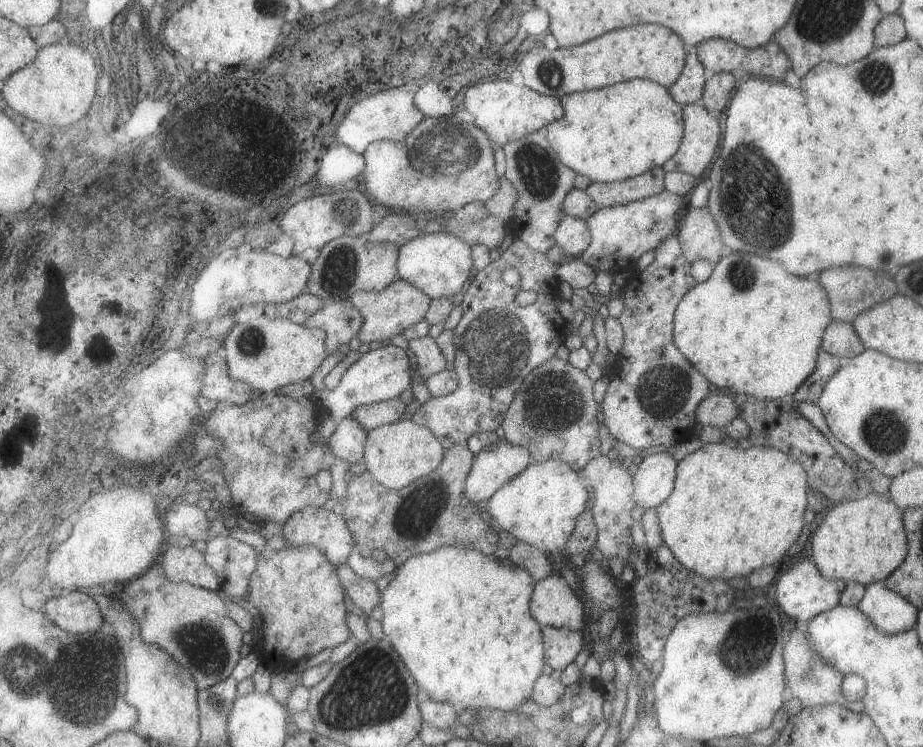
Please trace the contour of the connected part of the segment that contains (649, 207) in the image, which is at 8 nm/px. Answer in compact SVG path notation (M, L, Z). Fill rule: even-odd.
M664 189L657 195L621 205L602 207L587 218L592 242L580 258L597 273L608 271L620 277L631 275L638 259L644 252L655 249L664 239L678 232L680 225L674 214L686 200Z

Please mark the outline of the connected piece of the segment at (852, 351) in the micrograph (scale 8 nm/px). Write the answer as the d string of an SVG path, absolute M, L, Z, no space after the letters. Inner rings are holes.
M836 319L829 322L821 342L822 351L829 352L838 358L842 356L854 358L862 354L864 349L865 346L852 323Z

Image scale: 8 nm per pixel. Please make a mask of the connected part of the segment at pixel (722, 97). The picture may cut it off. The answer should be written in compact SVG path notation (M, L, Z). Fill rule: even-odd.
M714 73L712 78L705 82L703 106L713 114L718 115L730 104L734 84L736 82L732 73Z

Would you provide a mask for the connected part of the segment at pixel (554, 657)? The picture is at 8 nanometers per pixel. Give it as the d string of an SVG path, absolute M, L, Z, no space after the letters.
M543 626L546 639L547 659L554 669L566 670L575 663L586 642L586 634L581 629L570 627Z

